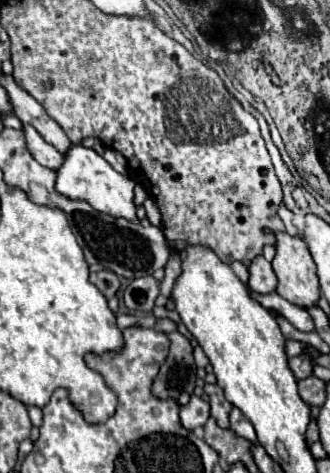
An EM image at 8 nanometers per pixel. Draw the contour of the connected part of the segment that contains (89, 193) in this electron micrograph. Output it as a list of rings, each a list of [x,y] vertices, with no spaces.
[[[72,143],[70,149],[64,153],[64,163],[56,171],[56,191],[70,199],[82,199],[90,203],[96,211],[102,211],[106,215],[124,217],[132,223],[136,221],[136,207],[132,203],[134,181],[128,175],[114,171],[104,157],[100,157],[94,149],[88,149],[84,145]]]

